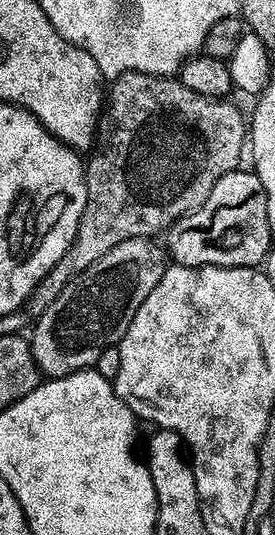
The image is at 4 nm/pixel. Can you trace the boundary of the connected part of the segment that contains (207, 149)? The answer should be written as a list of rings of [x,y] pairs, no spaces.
[[[134,70],[112,79],[110,86],[113,87],[110,90],[108,87],[101,117],[97,120],[95,145],[85,162],[87,204],[83,208],[83,216],[77,219],[77,235],[70,242],[67,252],[59,256],[59,264],[55,264],[51,272],[35,284],[27,303],[30,315],[39,316],[47,312],[71,279],[91,268],[95,260],[107,256],[111,248],[132,238],[153,238],[160,230],[161,233],[168,231],[185,214],[198,210],[207,196],[211,196],[211,188],[215,188],[220,178],[238,169],[241,149],[246,149],[247,118],[241,115],[239,107],[232,106],[232,101],[199,96],[199,92],[191,92],[191,88],[173,76]]]

